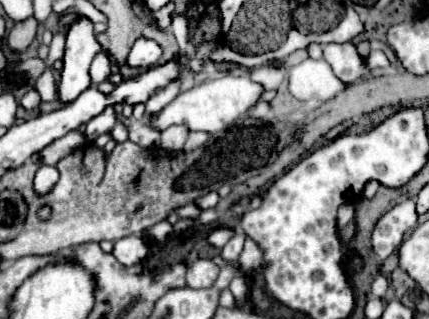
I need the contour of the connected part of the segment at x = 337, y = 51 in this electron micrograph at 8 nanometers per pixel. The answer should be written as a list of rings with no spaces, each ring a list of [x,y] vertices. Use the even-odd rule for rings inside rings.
[[[353,42],[325,44],[323,58],[331,64],[335,76],[343,84],[353,84],[353,82],[357,82],[357,78],[367,76],[373,68],[385,67],[390,64],[381,50],[372,50],[366,59],[359,56]]]

